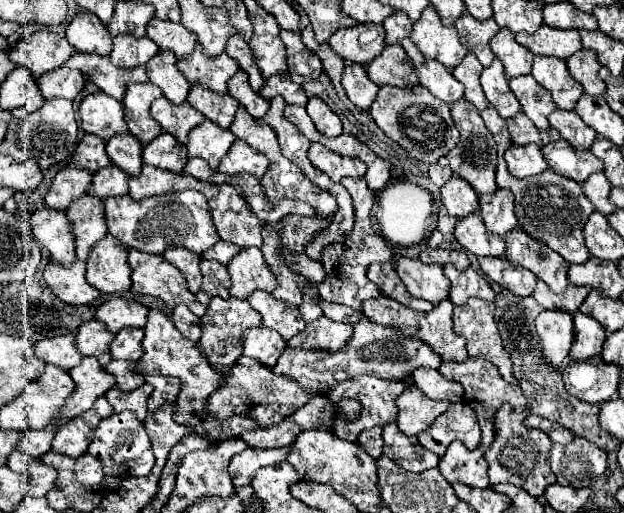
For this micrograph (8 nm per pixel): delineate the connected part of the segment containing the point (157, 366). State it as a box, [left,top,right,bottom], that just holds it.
[137,308,257,442]

